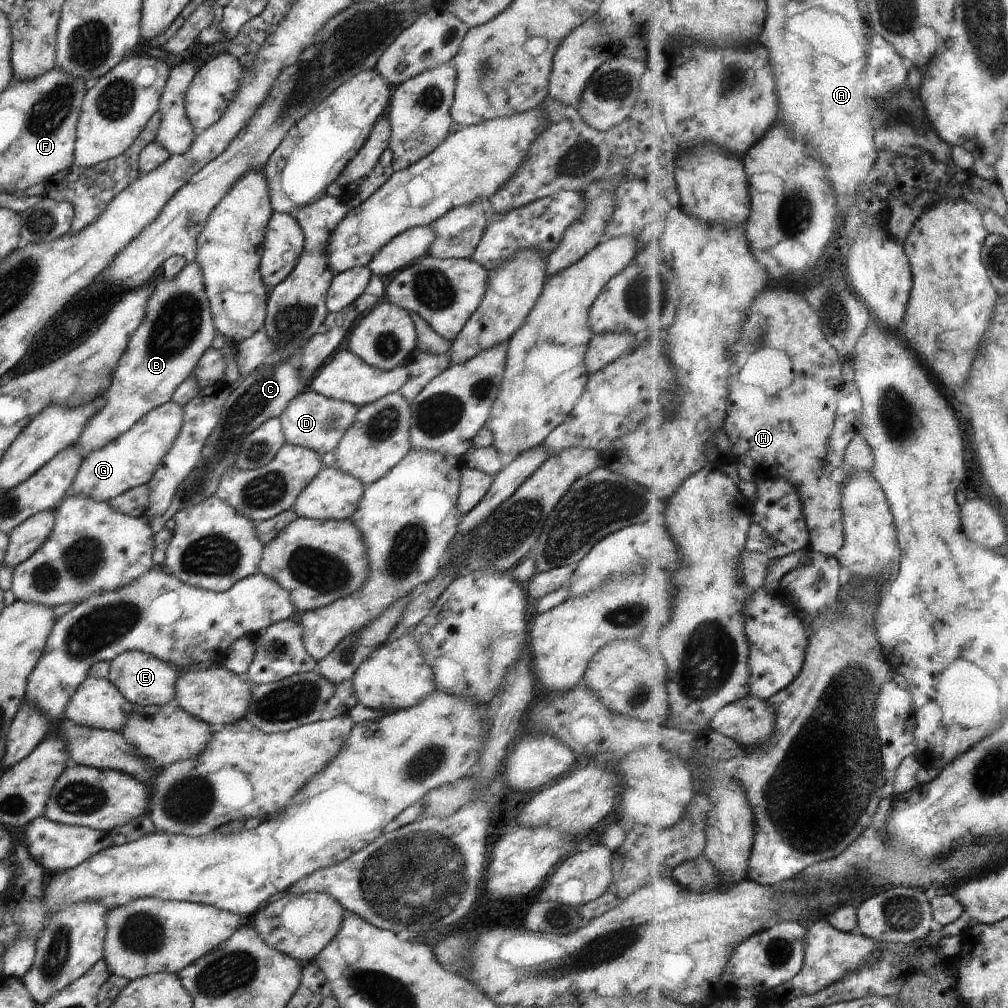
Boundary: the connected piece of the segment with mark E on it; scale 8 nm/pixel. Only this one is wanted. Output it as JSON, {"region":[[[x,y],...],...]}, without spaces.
{"region":[[[131,650],[111,660],[107,680],[110,681],[131,703],[137,706],[161,707],[175,700],[175,684],[178,672],[167,662],[144,651]]]}

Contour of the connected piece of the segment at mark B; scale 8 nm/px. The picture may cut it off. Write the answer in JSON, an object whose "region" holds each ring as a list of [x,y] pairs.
{"region":[[[188,263],[172,279],[160,282],[151,292],[146,314],[130,337],[110,388],[104,392],[107,405],[99,410],[81,432],[75,447],[83,456],[106,446],[123,432],[130,430],[145,414],[171,401],[180,384],[192,376],[194,368],[216,336],[211,308],[203,283],[200,265]]]}

